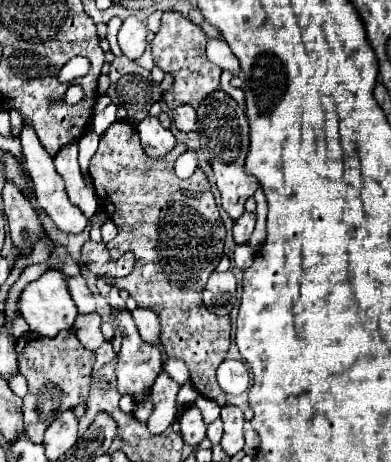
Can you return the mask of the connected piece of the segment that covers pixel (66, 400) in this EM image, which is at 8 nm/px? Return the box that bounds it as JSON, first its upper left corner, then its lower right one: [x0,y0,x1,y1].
[16,330,96,444]

